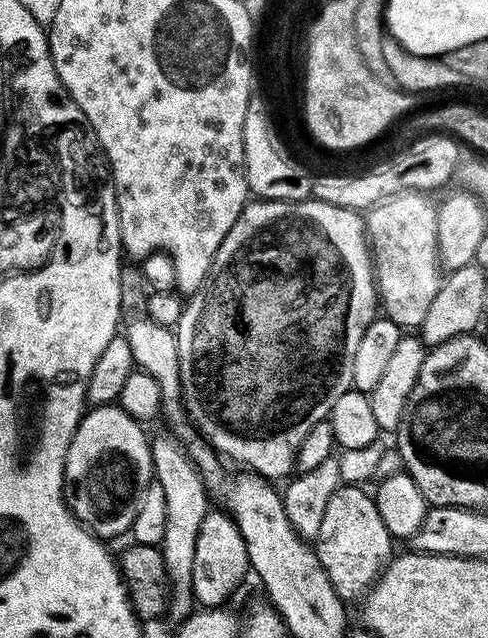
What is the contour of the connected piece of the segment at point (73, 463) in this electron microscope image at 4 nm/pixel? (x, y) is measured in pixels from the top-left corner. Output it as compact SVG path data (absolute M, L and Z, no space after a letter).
M104 404L88 409L79 422L77 432L67 449L63 480L71 513L82 522L96 538L112 540L118 534L126 535L137 516L141 496L153 481L151 473L151 444L144 423L137 421L118 404Z

